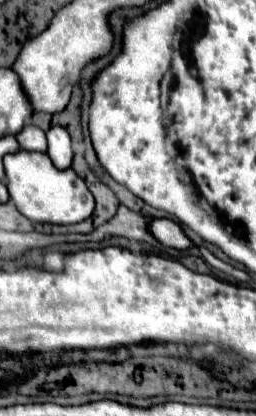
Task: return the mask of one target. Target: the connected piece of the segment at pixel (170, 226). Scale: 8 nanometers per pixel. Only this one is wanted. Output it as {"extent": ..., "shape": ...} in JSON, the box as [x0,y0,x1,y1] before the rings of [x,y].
{"extent":[149,218,191,250],"shape":[[[153,218],[149,220],[149,232],[155,240],[159,240],[167,248],[175,250],[187,250],[191,246],[191,240],[183,234],[181,226],[169,218]]]}

